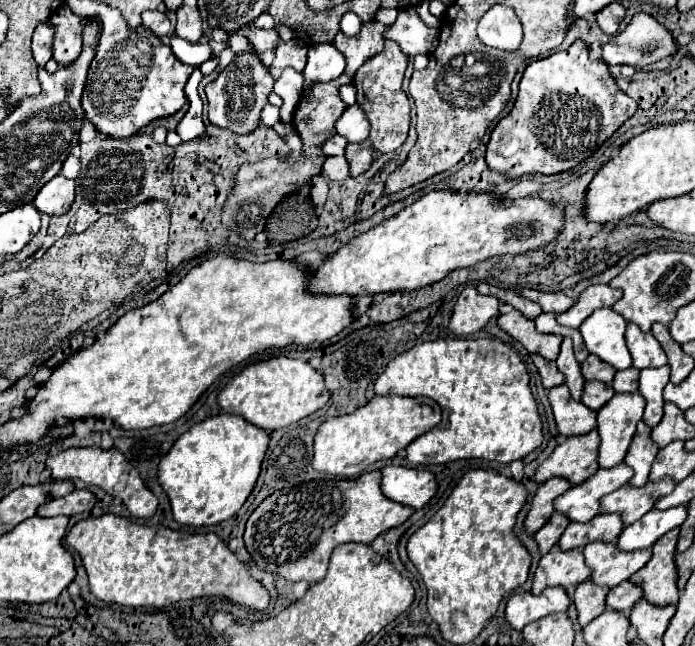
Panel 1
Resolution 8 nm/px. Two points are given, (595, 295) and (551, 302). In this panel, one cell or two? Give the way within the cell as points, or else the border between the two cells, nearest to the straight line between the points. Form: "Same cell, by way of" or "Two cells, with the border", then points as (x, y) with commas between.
Two cells, with the border (557, 315), (566, 313), (575, 304), (575, 301)

